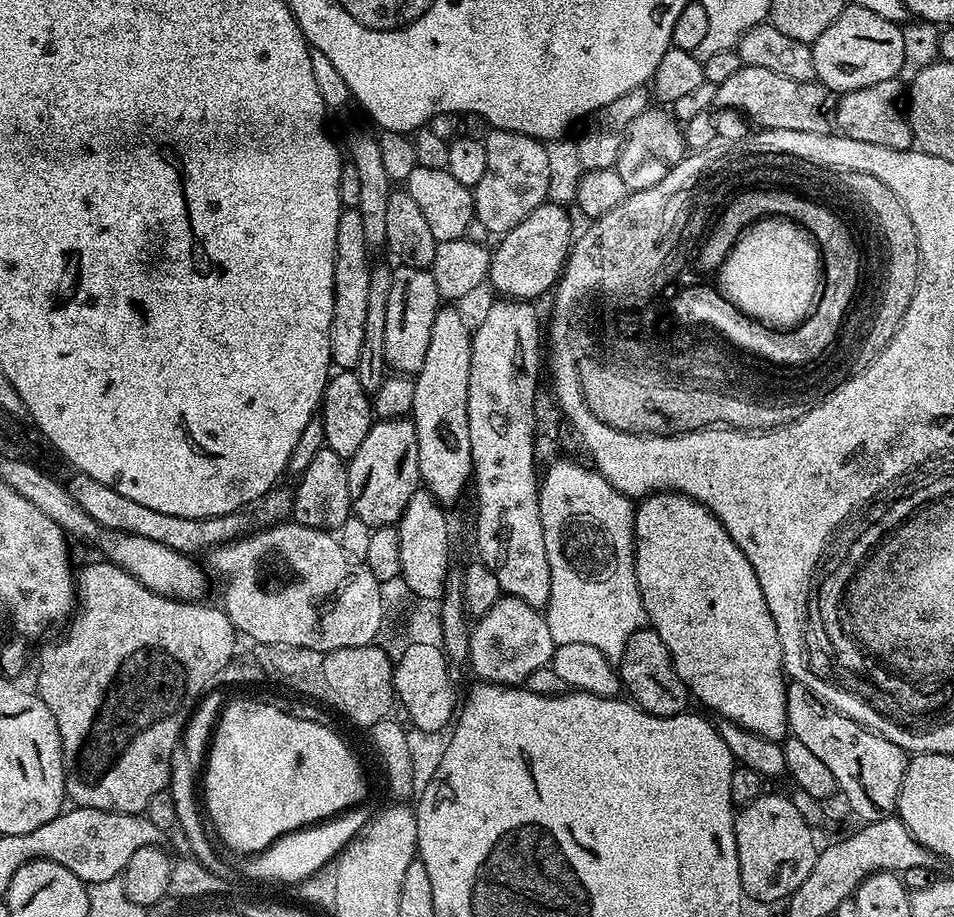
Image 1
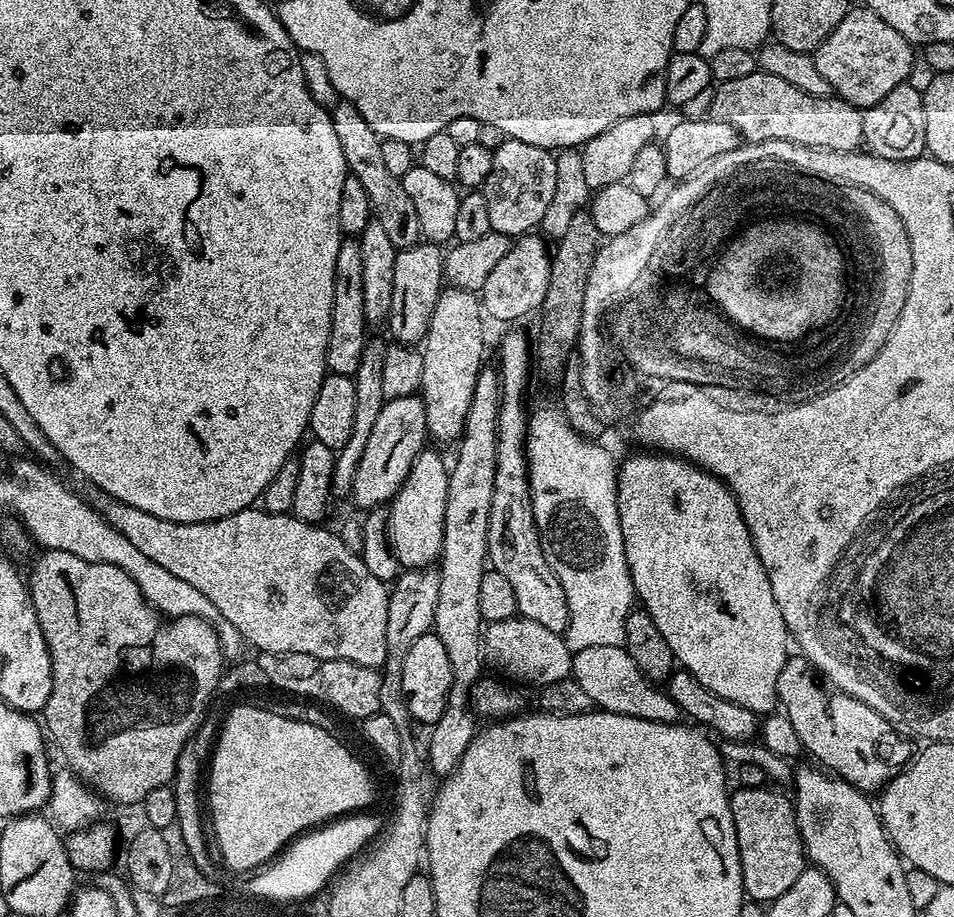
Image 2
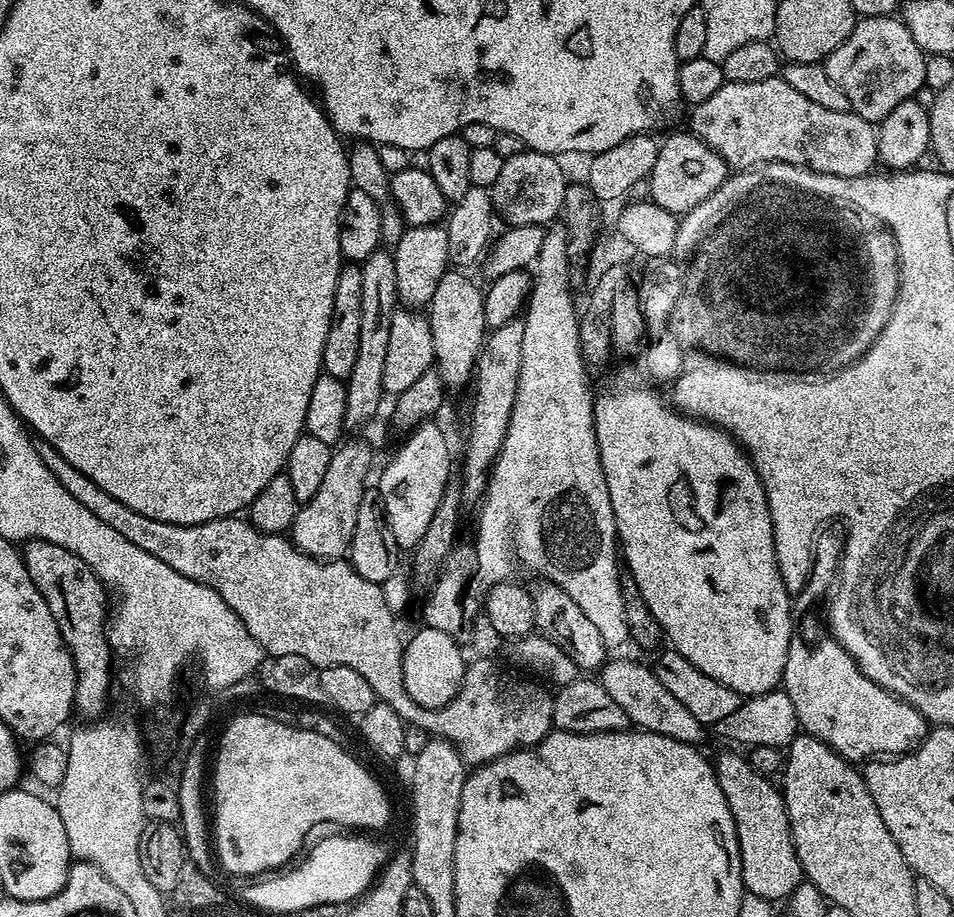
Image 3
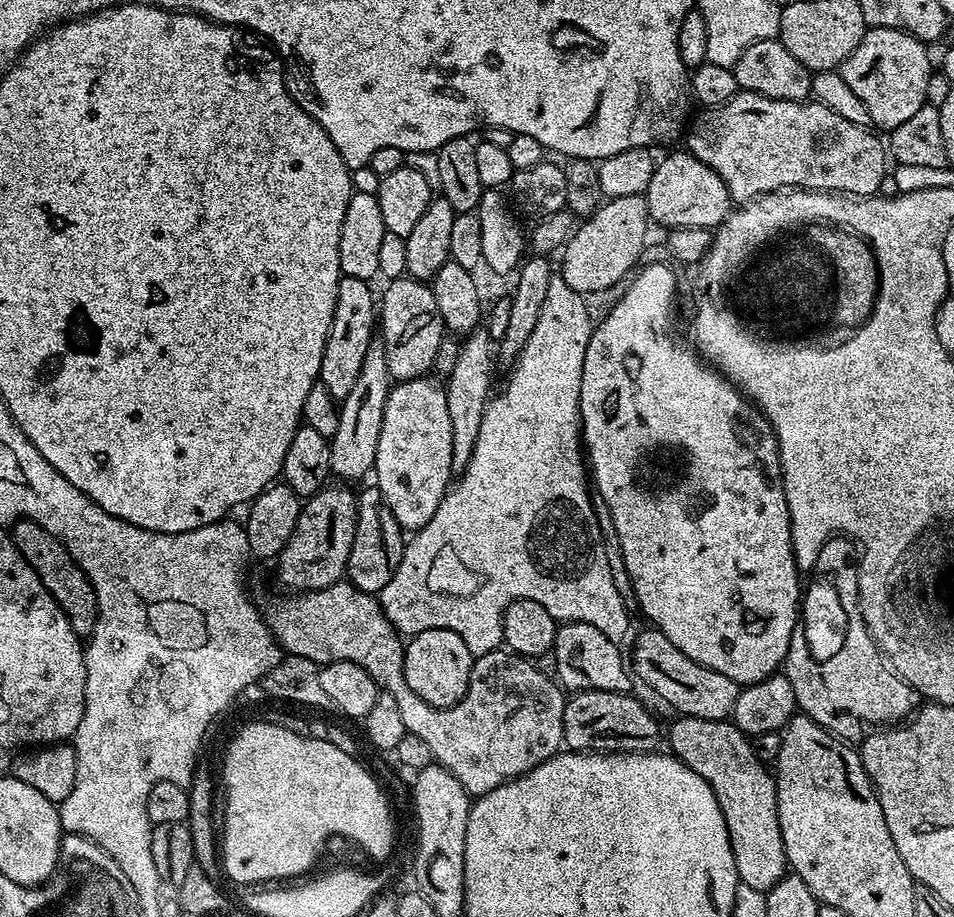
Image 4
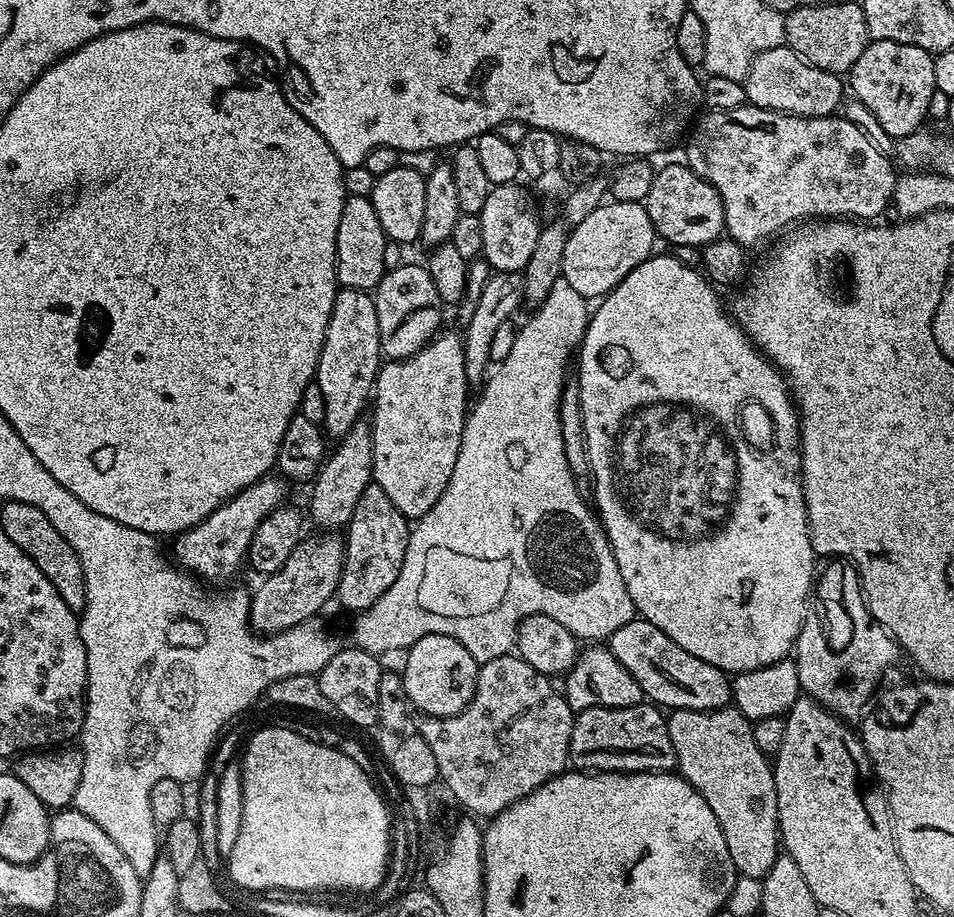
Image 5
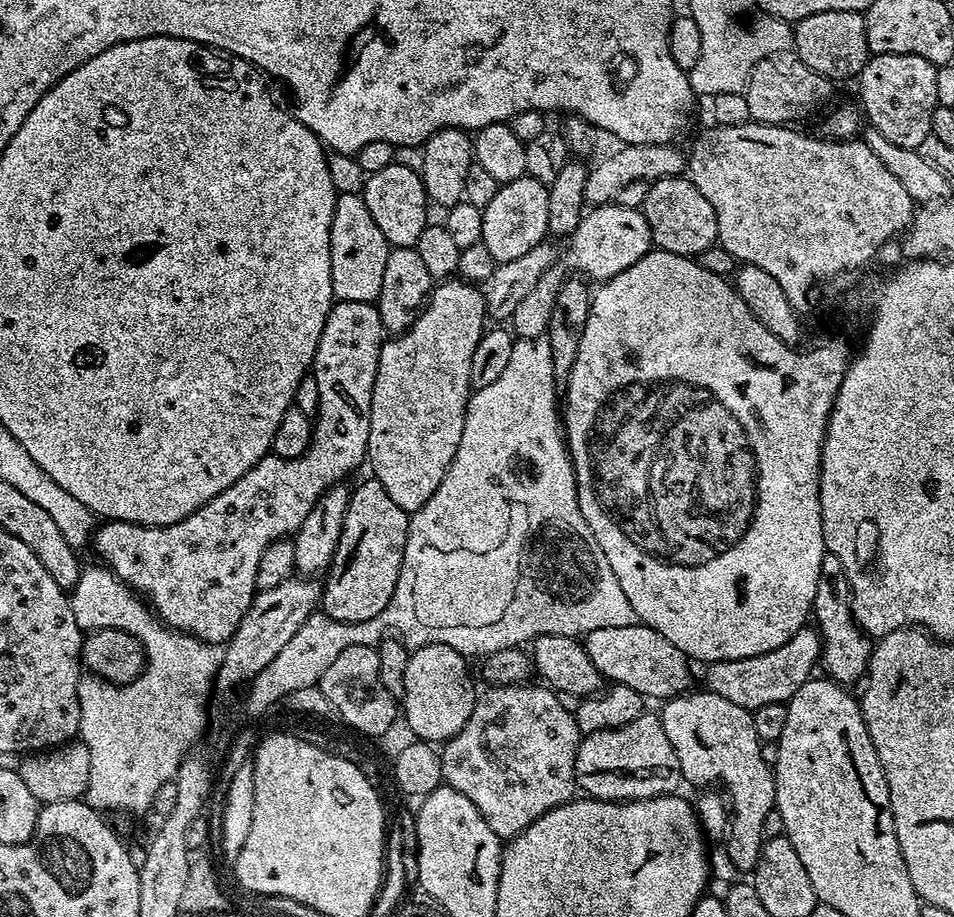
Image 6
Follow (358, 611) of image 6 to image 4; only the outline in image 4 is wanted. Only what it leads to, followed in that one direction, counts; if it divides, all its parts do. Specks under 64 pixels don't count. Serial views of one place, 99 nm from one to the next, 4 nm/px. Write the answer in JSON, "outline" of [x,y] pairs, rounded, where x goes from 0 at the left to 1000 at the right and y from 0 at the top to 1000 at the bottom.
{"outline":[[[387,530],[376,538],[373,547],[373,577],[371,578],[371,595],[365,610],[364,631],[372,641],[381,646],[396,648],[413,630],[417,617],[421,613],[426,581],[413,565],[409,552],[400,543],[397,532]]]}

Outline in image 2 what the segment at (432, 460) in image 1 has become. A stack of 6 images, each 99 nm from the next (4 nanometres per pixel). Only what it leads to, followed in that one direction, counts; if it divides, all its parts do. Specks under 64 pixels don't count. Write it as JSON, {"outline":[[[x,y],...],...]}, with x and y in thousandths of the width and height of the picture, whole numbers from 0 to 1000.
{"outline":[[[473,312],[462,317],[459,334],[455,334],[455,347],[451,347],[449,362],[442,372],[444,389],[439,426],[444,434],[447,465],[454,481],[478,482],[486,472],[493,434],[497,434],[497,417],[508,396],[507,353],[505,333],[496,320]]]}

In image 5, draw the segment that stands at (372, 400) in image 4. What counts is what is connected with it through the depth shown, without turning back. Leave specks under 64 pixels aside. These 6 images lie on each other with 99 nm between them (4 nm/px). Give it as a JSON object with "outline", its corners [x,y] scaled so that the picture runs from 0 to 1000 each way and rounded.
{"outline":[[[389,461],[372,462],[364,473],[355,477],[353,484],[356,485],[353,486],[352,493],[343,494],[340,507],[329,520],[329,527],[326,529],[327,542],[323,545],[323,558],[321,554],[322,566],[326,570],[328,567],[335,578],[356,578],[365,573],[371,561],[371,552],[375,552],[375,543],[379,543],[379,534],[384,534],[384,530],[391,527],[392,491]]]}

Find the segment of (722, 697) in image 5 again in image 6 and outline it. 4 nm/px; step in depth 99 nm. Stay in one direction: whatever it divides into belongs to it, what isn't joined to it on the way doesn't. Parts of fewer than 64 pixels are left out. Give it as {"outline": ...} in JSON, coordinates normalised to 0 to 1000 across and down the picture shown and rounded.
{"outline":[[[668,678],[660,683],[631,683],[615,689],[610,701],[614,713],[618,713],[618,722],[623,722],[634,743],[660,748],[660,752],[670,759],[684,759],[689,766],[695,766],[703,763],[705,759],[715,759],[726,749],[726,725],[720,713],[711,709],[706,700],[698,700],[690,687],[676,680]]]}

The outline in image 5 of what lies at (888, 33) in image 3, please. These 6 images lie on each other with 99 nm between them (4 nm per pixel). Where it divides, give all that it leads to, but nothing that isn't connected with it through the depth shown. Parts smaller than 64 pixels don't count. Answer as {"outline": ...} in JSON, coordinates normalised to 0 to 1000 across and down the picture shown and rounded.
{"outline":[[[915,44],[904,55],[899,68],[895,68],[892,79],[888,80],[887,87],[893,91],[892,104],[905,111],[908,120],[920,129],[925,142],[936,150],[952,148],[970,134],[975,116],[975,103],[982,98],[979,94],[979,68],[978,58],[966,55],[962,50],[950,50],[945,46],[929,46],[928,44]]]}

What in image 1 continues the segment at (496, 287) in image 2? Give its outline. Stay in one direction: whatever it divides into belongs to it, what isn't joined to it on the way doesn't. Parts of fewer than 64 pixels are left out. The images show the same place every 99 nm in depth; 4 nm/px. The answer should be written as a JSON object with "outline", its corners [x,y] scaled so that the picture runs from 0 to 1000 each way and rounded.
{"outline":[[[573,218],[558,229],[543,246],[523,258],[524,267],[516,275],[510,304],[520,321],[528,325],[562,329],[565,323],[573,318],[575,322],[582,315],[602,265],[595,230],[594,226]]]}

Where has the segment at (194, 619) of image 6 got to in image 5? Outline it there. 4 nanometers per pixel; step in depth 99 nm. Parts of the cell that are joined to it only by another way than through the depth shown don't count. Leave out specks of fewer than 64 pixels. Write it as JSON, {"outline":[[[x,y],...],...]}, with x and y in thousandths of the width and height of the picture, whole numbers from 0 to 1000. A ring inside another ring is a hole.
{"outline":[[[356,314],[350,325],[346,351],[342,356],[342,369],[338,373],[329,415],[333,425],[338,425],[338,435],[342,437],[342,456],[338,467],[345,477],[358,477],[372,462],[378,461],[381,454],[377,453],[381,451],[382,444],[384,444],[383,449],[387,444],[388,433],[394,421],[394,409],[398,407],[399,400],[400,385],[398,382],[398,361],[396,360],[396,338],[391,320],[371,316],[370,314]],[[278,521],[266,526],[258,534],[254,534],[245,543],[241,543],[233,552],[229,552],[229,556],[224,556],[212,569],[208,569],[201,576],[197,576],[188,581],[184,594],[181,595],[179,605],[182,607],[183,614],[188,616],[192,623],[198,626],[204,626],[206,629],[218,632],[235,632],[238,628],[243,628],[251,622],[260,609],[260,597],[266,587],[266,578],[270,578],[270,569],[275,569],[275,565],[279,565],[279,561],[283,561],[288,554],[295,553],[299,549],[298,531],[299,525],[294,521]]]}

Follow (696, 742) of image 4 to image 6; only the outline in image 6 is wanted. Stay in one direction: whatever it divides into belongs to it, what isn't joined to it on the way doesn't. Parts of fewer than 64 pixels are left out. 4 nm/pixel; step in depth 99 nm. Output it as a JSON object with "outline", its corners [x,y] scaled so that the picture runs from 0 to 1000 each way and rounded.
{"outline":[[[722,752],[715,759],[705,759],[703,763],[695,764],[694,771],[691,773],[690,780],[693,785],[694,794],[698,798],[698,804],[702,807],[702,812],[706,814],[706,819],[711,822],[711,830],[714,836],[714,844],[716,850],[722,855],[744,855],[740,857],[751,857],[746,855],[756,855],[758,867],[761,869],[762,880],[765,882],[765,893],[762,895],[761,913],[763,912],[763,938],[776,951],[787,952],[796,939],[796,933],[799,931],[800,923],[803,917],[803,908],[801,909],[801,902],[805,899],[805,889],[810,889],[813,880],[813,843],[810,834],[801,826],[799,817],[799,809],[795,805],[795,800],[790,800],[790,787],[788,786],[787,775],[779,773],[778,770],[771,770],[762,761],[757,761],[756,757],[743,752]]]}

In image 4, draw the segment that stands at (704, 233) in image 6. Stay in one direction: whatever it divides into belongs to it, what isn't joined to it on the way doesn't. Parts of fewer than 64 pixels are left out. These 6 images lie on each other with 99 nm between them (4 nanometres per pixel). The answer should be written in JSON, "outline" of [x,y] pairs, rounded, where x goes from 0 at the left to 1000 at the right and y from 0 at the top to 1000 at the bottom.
{"outline":[[[720,164],[704,166],[689,178],[678,210],[679,234],[697,251],[741,249],[751,251],[765,233],[769,219],[761,207],[761,198],[740,177],[727,172]]]}

